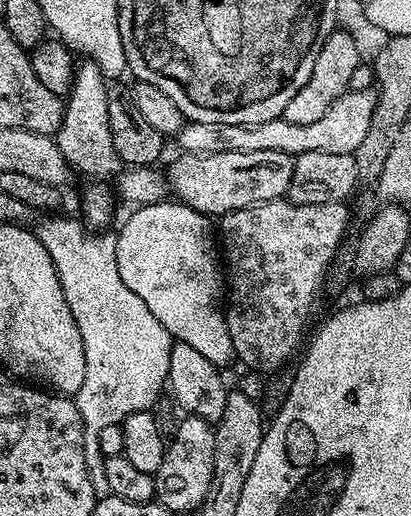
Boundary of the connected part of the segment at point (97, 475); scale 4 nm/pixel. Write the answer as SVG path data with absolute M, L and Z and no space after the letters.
M78 219L55 220L52 224L43 224L37 228L39 241L49 250L49 258L53 258L53 266L57 270L57 278L61 282L63 303L66 311L75 319L75 328L79 331L81 354L85 358L85 382L81 382L81 390L74 393L75 405L83 419L84 433L91 434L84 439L85 462L89 470L89 482L93 482L96 497L110 496L109 481L105 478L104 457L97 446L94 433L101 430L101 426L122 424L129 414L144 411L145 406L159 396L159 391L168 383L171 335L157 318L153 318L149 306L125 282L119 273L117 262L117 236L111 230L88 230Z

